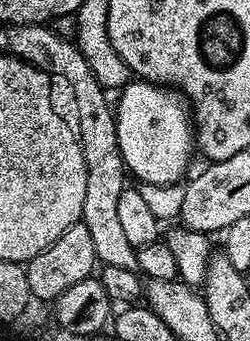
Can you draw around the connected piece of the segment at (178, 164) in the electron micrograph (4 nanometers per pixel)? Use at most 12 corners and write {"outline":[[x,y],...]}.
{"outline":[[130,80],[116,95],[125,169],[171,186],[195,155],[180,90]]}

